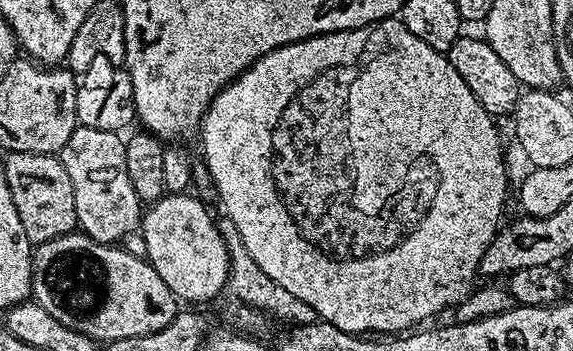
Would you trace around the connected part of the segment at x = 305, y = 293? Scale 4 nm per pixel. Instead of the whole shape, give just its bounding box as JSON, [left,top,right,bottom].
[199,16,509,335]

